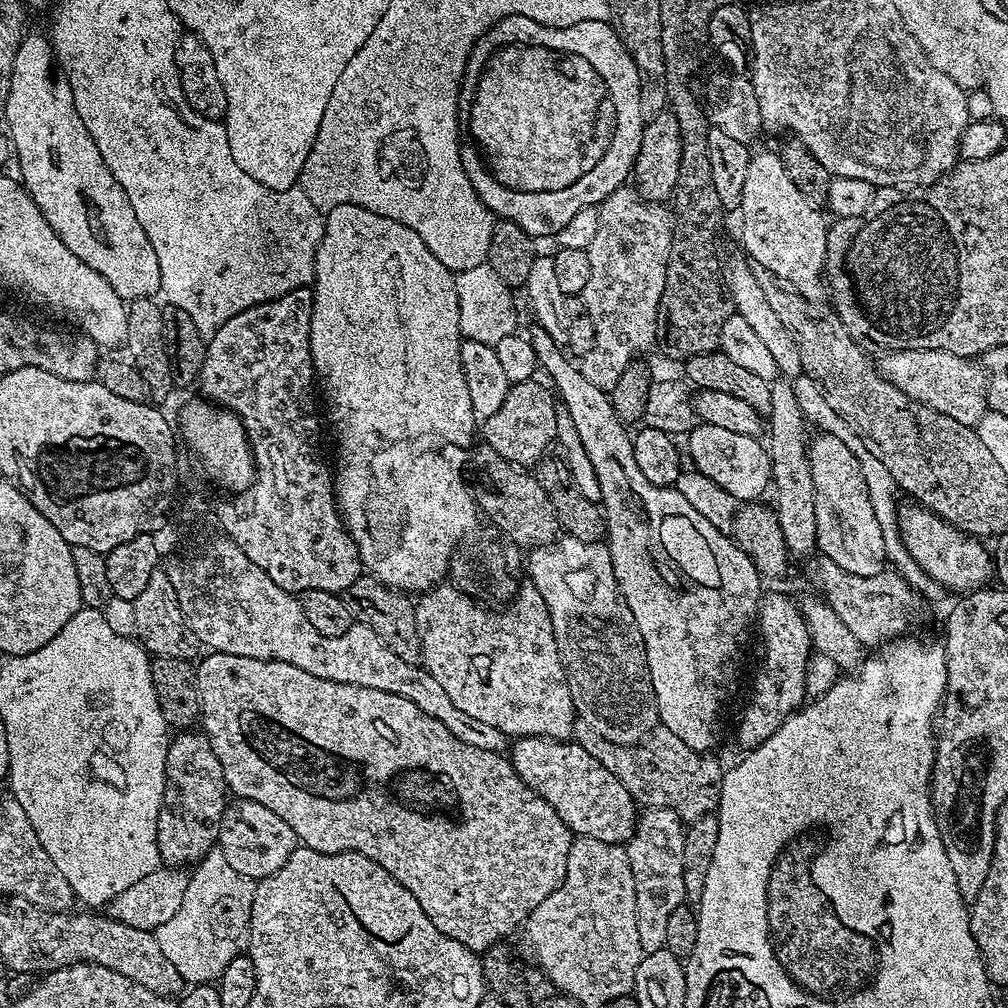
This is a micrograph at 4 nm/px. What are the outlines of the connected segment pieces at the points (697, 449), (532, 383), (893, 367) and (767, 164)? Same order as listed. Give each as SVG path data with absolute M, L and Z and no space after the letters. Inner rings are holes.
M702 422L687 433L686 440L686 456L688 460L692 459L691 467L710 478L711 482L716 482L738 502L759 501L763 497L760 495L769 491L772 483L772 458L767 447L757 437L747 437L726 430L725 427Z
M533 378L509 387L506 402L498 414L490 414L488 420L483 421L482 436L493 448L495 455L501 460L509 460L517 466L536 466L545 459L548 447L556 440L555 416L558 400L551 387L539 384L539 379Z
M910 350L896 351L883 355L878 362L880 373L898 390L914 401L922 402L928 408L954 418L975 428L989 411L987 402L987 376L983 369L971 359L948 351Z
M757 151L753 155L738 209L740 240L748 251L747 259L809 302L826 296L824 263L829 225L824 224L825 213L820 213L816 206L794 186L794 178L790 178L777 151Z

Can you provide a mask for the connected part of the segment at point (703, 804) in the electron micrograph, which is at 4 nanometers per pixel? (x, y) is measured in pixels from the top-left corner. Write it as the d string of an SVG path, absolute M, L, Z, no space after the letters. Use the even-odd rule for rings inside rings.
M577 719L574 740L584 747L586 754L594 754L594 758L598 758L598 762L602 762L602 766L606 766L606 770L610 770L610 774L614 774L614 778L618 778L618 782L622 782L626 790L630 790L632 799L637 805L648 808L669 808L685 822L696 821L717 811L720 792L723 790L725 769L720 768L719 762L714 758L715 755L695 752L690 746L686 746L686 742L682 742L682 738L678 738L678 734L670 734L670 730L662 726L657 727L651 736L639 744L615 744L602 738L602 734L595 732L585 720Z

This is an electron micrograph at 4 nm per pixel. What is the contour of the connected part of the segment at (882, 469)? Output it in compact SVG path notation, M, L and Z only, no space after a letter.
M801 374L793 379L792 389L807 421L811 425L812 423L817 424L821 433L828 433L834 438L841 439L854 457L858 458L858 462L862 466L863 477L866 478L866 487L870 492L870 501L874 506L875 517L878 518L882 535L885 538L887 563L892 566L900 566L896 564L905 563L908 560L908 551L904 549L904 543L900 537L900 518L898 507L896 508L898 489L890 470L886 470L886 466L882 466L882 462L878 462L878 458L874 458L874 454L870 454L866 442L862 442L862 438L858 438L858 434L854 434L854 430L850 430L850 426L846 426L846 422L842 422L842 418L838 418L837 412L830 407L830 402L827 402L825 394L816 380Z

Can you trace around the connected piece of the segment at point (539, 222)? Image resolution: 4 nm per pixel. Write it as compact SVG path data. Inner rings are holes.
M507 16L505 20L496 23L474 46L464 78L460 82L460 157L466 170L466 178L470 178L478 198L493 214L501 220L514 222L534 238L555 238L570 222L570 218L578 214L578 210L598 206L607 196L614 194L614 190L625 187L627 180L624 179L632 176L632 167L638 158L645 123L640 105L640 79L634 66L634 58L630 58L626 46L620 41L620 35L608 20L578 22L569 28L551 28L530 18Z

